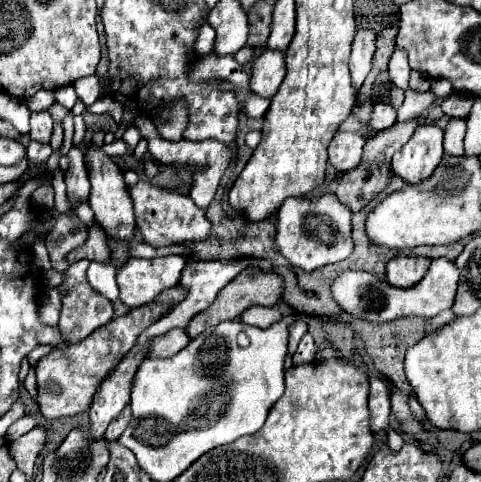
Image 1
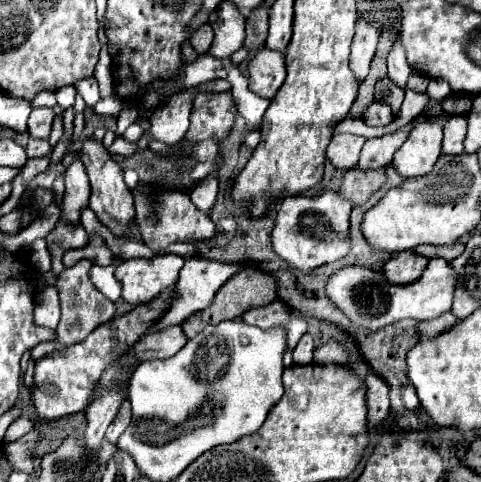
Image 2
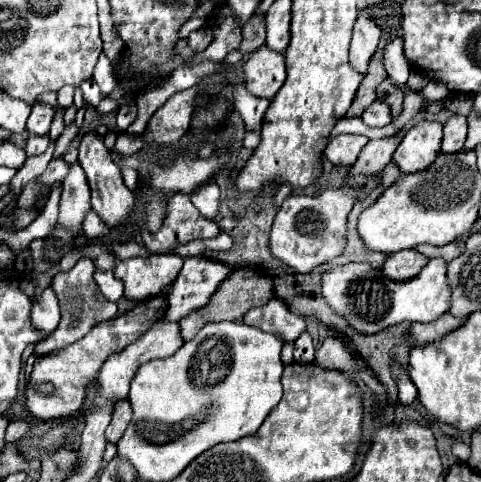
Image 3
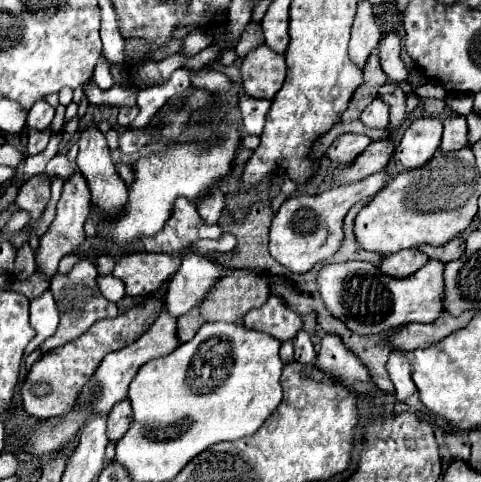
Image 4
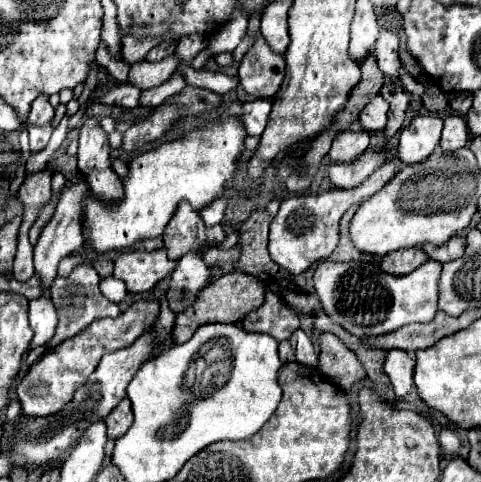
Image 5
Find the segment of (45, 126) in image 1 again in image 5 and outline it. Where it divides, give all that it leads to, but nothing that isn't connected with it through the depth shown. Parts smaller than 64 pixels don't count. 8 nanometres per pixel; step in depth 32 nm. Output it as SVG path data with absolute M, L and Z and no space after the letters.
M38 96L30 108L26 124L48 124L54 118L54 108L48 102L48 96Z

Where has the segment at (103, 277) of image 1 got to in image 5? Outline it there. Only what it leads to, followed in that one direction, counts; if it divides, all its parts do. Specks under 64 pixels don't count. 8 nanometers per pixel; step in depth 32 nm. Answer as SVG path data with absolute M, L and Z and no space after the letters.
M114 276L100 280L102 294L111 302L120 303L127 296L126 284L122 280L116 280Z

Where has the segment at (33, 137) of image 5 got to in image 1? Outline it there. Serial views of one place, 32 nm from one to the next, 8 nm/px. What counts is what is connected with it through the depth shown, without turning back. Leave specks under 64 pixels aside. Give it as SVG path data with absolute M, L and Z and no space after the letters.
M30 142L28 146L28 160L32 164L46 164L48 158L52 154L52 148L48 144L40 144L40 142Z

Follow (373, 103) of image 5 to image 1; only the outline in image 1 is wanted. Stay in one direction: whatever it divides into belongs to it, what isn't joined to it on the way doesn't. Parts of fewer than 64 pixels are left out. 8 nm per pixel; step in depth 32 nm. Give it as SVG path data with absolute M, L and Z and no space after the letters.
M374 104L372 108L372 126L378 130L386 130L396 122L396 110L390 104Z

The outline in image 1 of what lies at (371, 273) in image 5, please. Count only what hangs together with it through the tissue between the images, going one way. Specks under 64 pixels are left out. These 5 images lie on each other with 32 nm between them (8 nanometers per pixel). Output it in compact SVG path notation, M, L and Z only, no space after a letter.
M436 258L432 260L432 266L428 274L412 288L394 288L384 280L378 280L370 272L358 272L358 270L348 270L342 272L334 282L332 282L332 294L336 302L342 306L344 312L356 318L364 318L370 324L382 324L382 322L392 322L404 316L424 316L424 318L434 318L444 310L450 310L454 304L456 288L458 288L458 276L460 270L452 260Z

